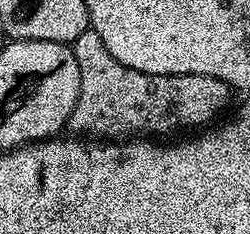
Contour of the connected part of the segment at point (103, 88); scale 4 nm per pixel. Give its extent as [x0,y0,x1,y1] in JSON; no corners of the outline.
[68,28,231,140]

